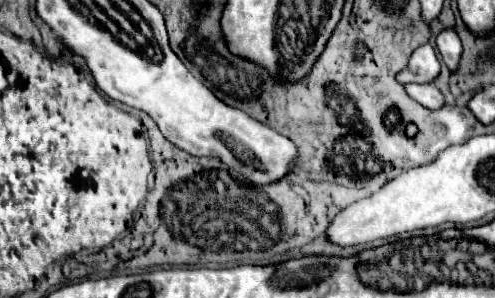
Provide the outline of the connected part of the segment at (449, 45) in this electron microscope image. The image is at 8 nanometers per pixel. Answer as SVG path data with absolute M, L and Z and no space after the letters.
M443 30L437 36L437 48L439 48L439 52L441 52L443 62L447 64L447 68L451 72L455 72L457 66L459 66L459 60L461 60L461 52L463 52L461 40L459 40L457 32L455 30Z

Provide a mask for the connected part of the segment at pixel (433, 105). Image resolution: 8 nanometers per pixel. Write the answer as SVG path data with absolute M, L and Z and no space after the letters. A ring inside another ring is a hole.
M407 84L405 88L411 98L429 110L439 110L445 104L445 96L435 88L435 84Z

